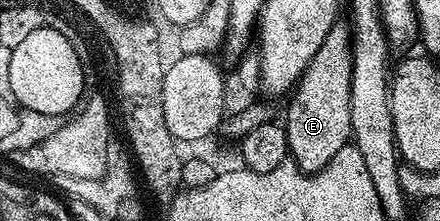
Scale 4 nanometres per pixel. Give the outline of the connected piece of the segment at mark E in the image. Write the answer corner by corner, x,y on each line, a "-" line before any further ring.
338,21
331,25
331,33
323,37
319,53
311,57
307,69
297,82
289,108
285,111
283,126
292,162
306,175
322,171
339,153
350,146
351,129
351,73
353,72
353,33
350,24

